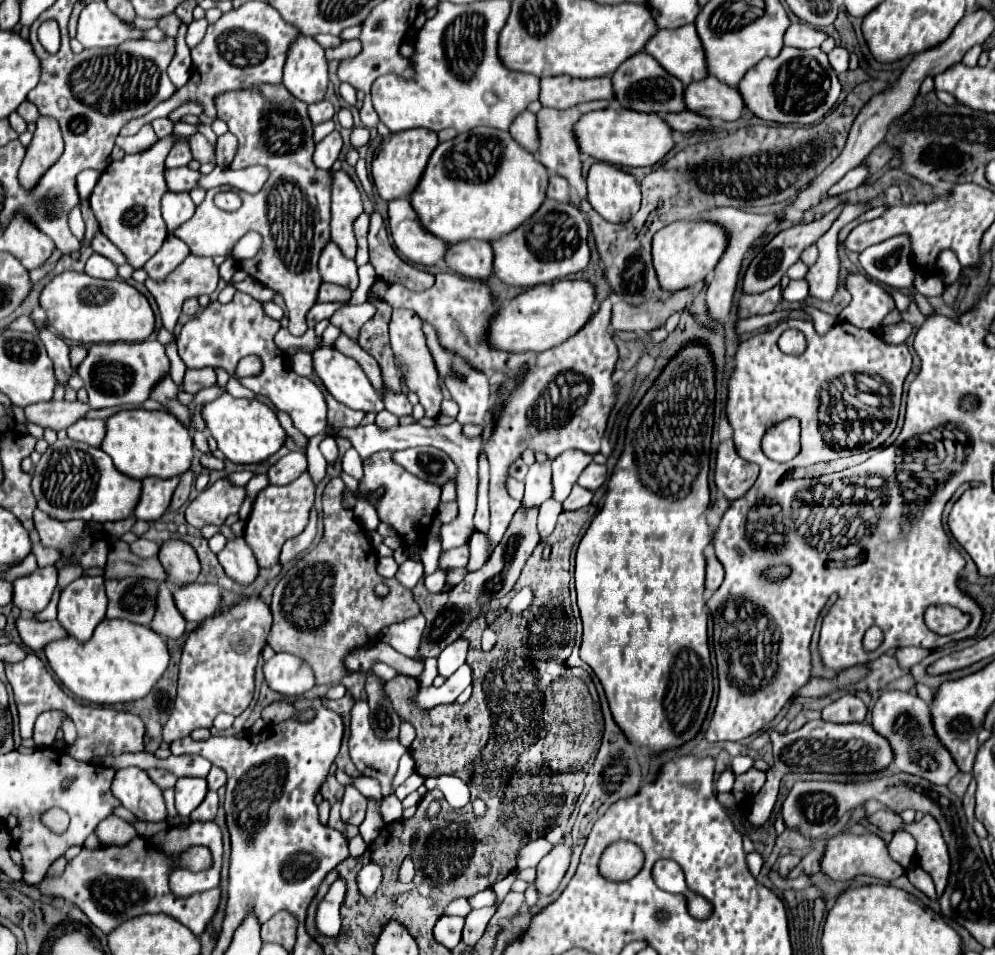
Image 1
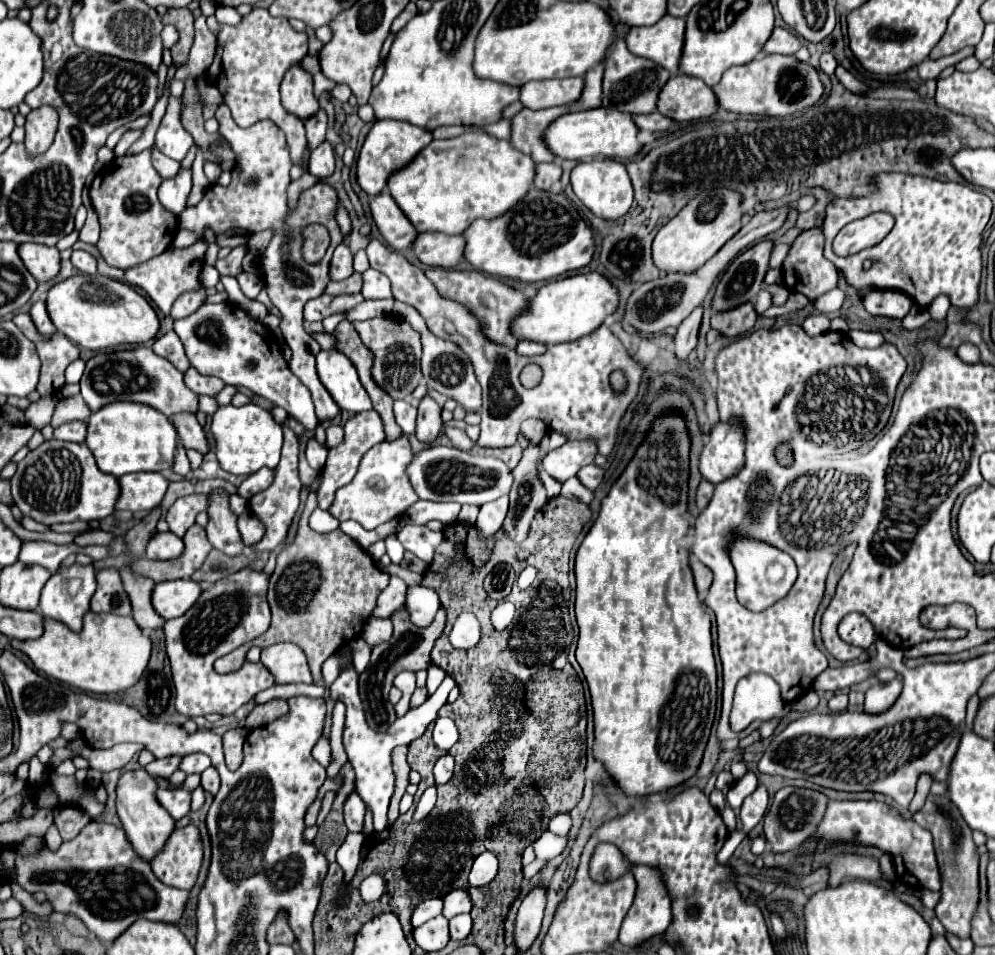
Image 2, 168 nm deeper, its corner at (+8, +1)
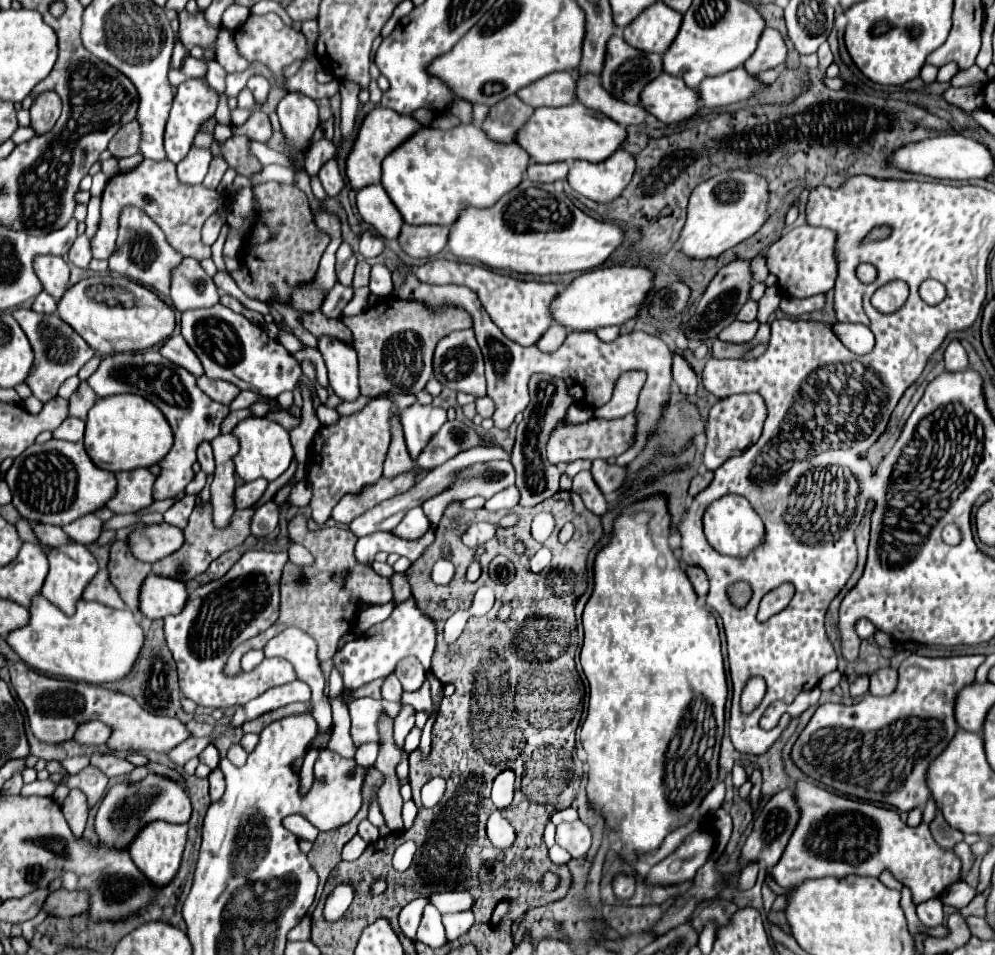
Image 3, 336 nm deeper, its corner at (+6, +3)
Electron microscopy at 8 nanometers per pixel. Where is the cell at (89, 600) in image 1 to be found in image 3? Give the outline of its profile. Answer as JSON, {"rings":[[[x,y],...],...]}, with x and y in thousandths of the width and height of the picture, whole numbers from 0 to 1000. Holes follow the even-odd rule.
{"rings":[[[70,564],[68,569],[56,573],[54,577],[50,577],[48,579],[48,587],[50,587],[50,598],[48,598],[48,604],[46,604],[44,615],[42,615],[40,621],[52,634],[62,638],[66,644],[72,644],[74,638],[76,638],[76,629],[82,625],[82,619],[86,617],[90,606],[96,602],[98,590],[96,590],[94,581],[88,577],[88,573],[78,569],[78,566],[74,566],[74,564]]]}

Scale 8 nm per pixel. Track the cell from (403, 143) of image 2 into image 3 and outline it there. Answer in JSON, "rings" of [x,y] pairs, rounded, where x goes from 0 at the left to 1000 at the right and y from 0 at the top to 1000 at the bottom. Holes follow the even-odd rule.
{"rings":[[[376,112],[364,127],[362,137],[356,146],[356,152],[348,164],[348,185],[356,198],[382,192],[382,171],[384,166],[396,158],[404,148],[408,148],[412,141],[416,141],[422,135],[422,129],[416,127],[412,120],[400,120],[398,116]]]}

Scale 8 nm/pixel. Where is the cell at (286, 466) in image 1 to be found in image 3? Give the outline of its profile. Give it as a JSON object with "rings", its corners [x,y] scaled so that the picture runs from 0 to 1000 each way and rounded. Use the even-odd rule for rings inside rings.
{"rings":[[[259,502],[255,506],[245,506],[243,510],[237,512],[235,516],[235,527],[237,527],[237,533],[249,533],[253,531],[267,514],[269,506],[265,502]]]}

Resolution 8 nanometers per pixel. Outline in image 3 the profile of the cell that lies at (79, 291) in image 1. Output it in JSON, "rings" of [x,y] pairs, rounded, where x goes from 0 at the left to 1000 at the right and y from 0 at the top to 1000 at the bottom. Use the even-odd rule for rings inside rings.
{"rings":[[[96,288],[72,298],[58,315],[58,330],[98,370],[133,370],[167,357],[175,342],[175,324],[155,305],[127,290]]]}

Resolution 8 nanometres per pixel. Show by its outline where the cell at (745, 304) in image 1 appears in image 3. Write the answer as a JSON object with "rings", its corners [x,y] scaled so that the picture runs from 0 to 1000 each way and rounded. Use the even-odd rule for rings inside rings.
{"rings":[[[718,355],[716,359],[716,374],[718,376],[734,376],[734,374],[746,374],[752,365],[756,365],[760,359],[750,359],[750,361],[734,361],[734,359],[726,359],[722,355]]]}

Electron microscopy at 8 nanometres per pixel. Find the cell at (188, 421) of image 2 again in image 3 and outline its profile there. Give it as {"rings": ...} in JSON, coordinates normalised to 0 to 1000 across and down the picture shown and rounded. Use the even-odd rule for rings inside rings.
{"rings":[[[203,464],[199,468],[199,485],[201,485],[201,489],[203,489],[203,493],[207,497],[213,497],[215,495],[215,476],[213,476],[211,464]]]}

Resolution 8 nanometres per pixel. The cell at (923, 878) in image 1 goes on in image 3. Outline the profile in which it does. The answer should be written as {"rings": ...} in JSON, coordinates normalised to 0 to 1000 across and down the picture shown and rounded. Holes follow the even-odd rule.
{"rings":[[[963,923],[957,929],[953,929],[945,941],[949,948],[957,948],[961,952],[967,952],[979,941],[979,937],[981,937],[981,933],[977,929],[973,929],[969,923]]]}

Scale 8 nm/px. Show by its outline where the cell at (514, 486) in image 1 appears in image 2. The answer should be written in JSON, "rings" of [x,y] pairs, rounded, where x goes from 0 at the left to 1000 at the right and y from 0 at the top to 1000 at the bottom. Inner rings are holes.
{"rings":[[[432,466],[416,474],[408,495],[420,520],[432,525],[458,525],[458,527],[486,529],[505,518],[511,518],[515,510],[515,495],[505,483],[496,479],[470,476],[456,468],[444,468],[444,466]]]}

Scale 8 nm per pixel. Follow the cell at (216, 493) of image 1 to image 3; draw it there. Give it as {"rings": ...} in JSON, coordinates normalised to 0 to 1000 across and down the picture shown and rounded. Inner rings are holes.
{"rings":[[[187,518],[183,525],[179,525],[175,531],[171,531],[167,537],[165,537],[165,546],[171,548],[171,550],[177,550],[181,554],[187,552],[189,548],[189,541],[195,533],[195,527],[197,527],[197,520],[195,518]]]}

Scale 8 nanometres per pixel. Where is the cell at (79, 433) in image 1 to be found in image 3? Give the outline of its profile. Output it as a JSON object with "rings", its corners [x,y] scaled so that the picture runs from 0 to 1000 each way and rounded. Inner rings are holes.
{"rings":[[[68,437],[56,451],[54,451],[56,460],[64,460],[64,462],[82,462],[84,460],[84,441],[76,439],[76,437]]]}

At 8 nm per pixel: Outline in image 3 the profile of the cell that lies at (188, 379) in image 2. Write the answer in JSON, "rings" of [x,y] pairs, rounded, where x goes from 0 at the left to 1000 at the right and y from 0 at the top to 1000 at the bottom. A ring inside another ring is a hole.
{"rings":[[[207,393],[199,395],[199,405],[215,420],[223,422],[223,424],[231,424],[235,420],[235,416],[241,412],[239,405],[235,405],[233,401],[227,399],[219,399],[219,397],[207,397]]]}

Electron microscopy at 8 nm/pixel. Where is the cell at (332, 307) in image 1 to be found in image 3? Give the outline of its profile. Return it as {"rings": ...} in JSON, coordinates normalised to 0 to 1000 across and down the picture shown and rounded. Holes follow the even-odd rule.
{"rings":[[[338,296],[330,305],[330,309],[328,309],[328,313],[326,313],[322,324],[324,324],[324,328],[328,332],[342,332],[344,324],[350,319],[352,313],[354,313],[354,301],[346,301],[344,296]]]}

